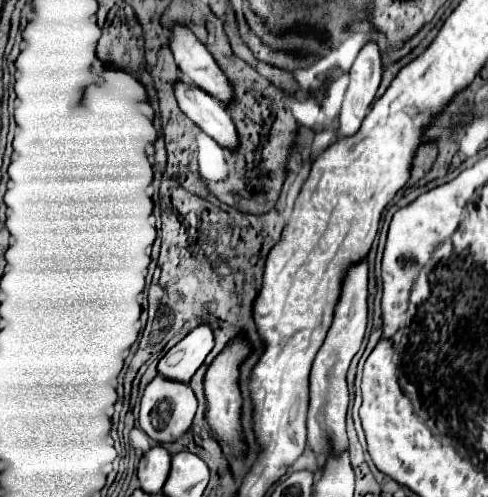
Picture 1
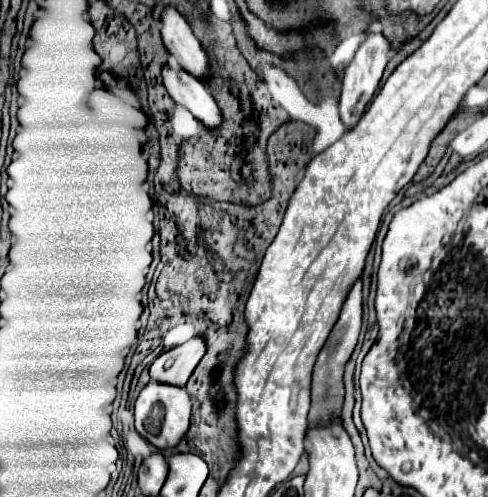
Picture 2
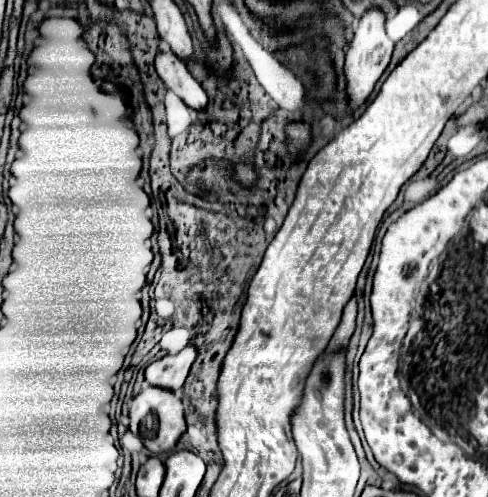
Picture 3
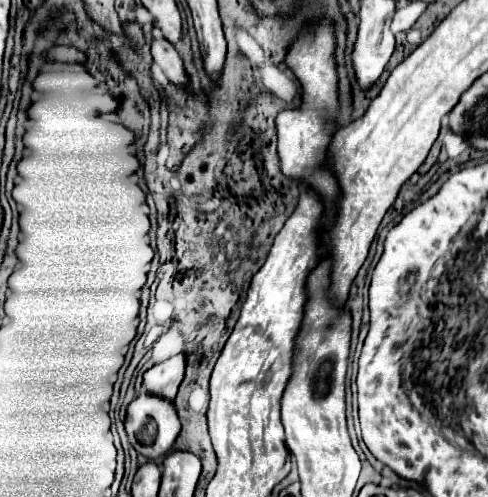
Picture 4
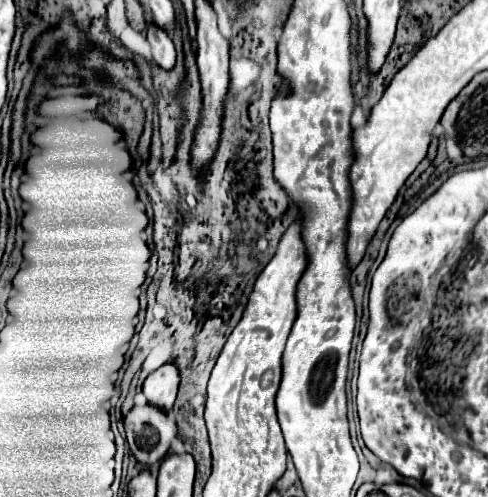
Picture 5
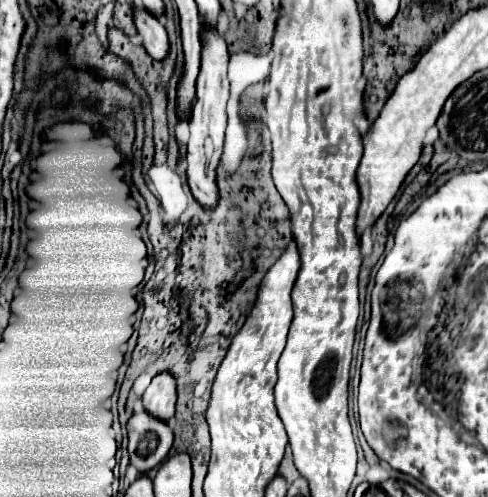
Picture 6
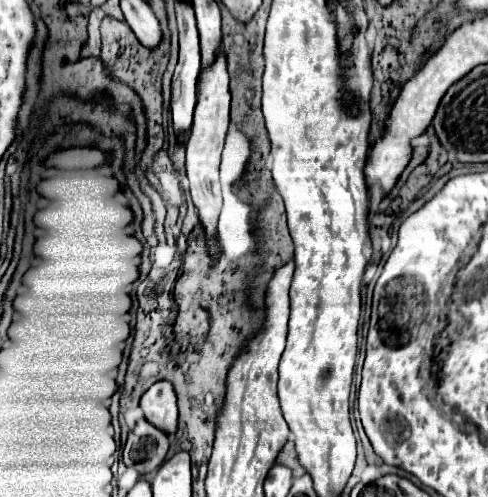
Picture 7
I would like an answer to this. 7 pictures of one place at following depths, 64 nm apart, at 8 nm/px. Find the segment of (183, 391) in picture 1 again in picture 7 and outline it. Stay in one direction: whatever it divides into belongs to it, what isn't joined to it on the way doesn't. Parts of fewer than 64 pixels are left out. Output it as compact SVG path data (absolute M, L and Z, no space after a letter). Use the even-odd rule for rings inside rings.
M140 418L132 432L128 434L124 446L124 460L132 460L134 468L140 474L148 474L156 470L170 448L170 438L166 432L150 424L146 418Z

